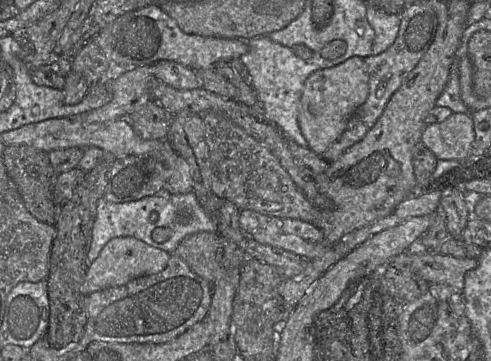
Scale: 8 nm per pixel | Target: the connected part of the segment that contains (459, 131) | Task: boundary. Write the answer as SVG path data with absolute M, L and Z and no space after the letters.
M453 113L445 121L427 126L420 142L439 160L464 161L475 140L473 124L469 113Z

